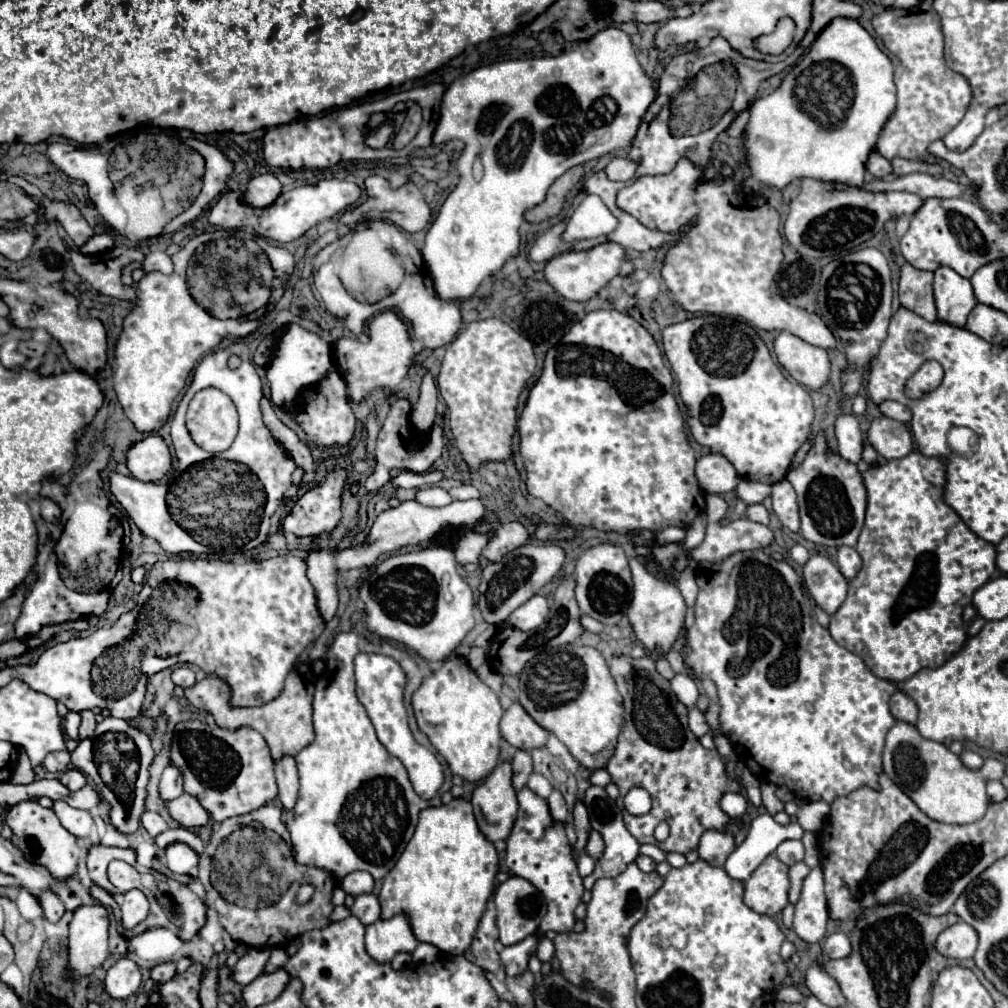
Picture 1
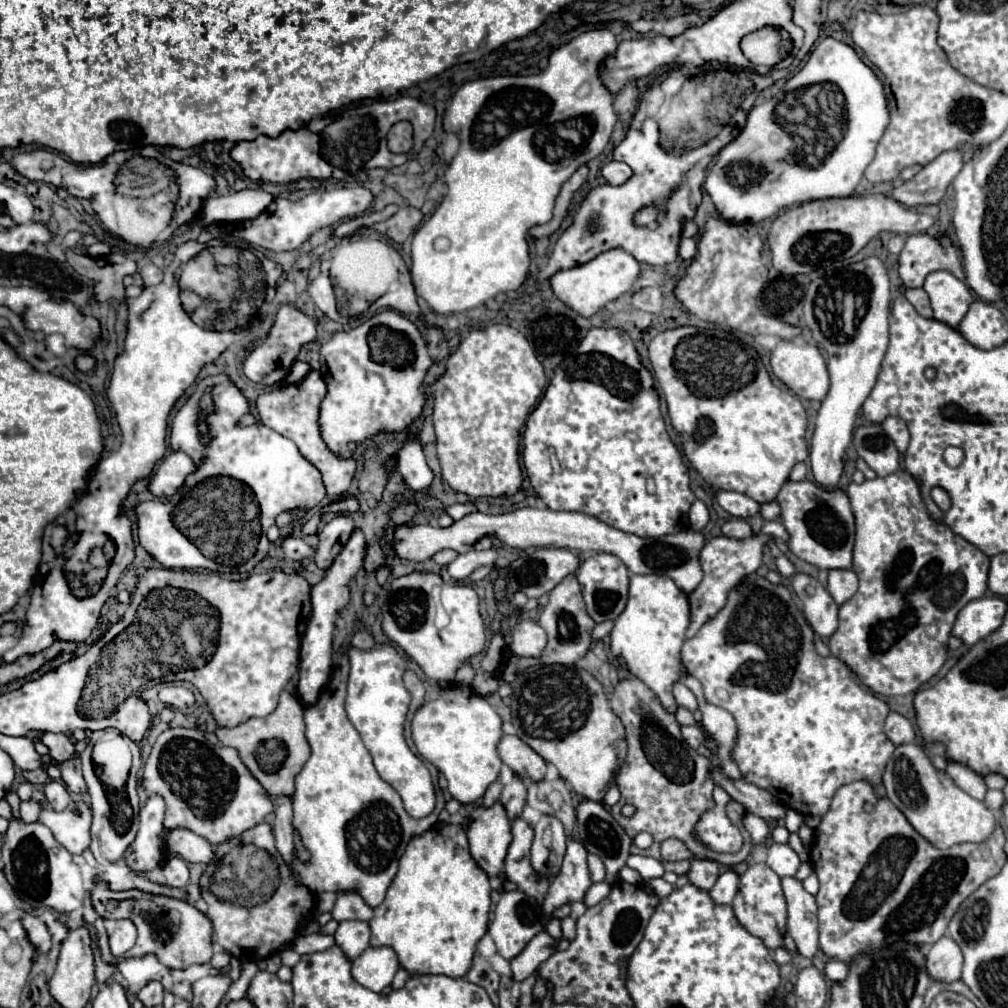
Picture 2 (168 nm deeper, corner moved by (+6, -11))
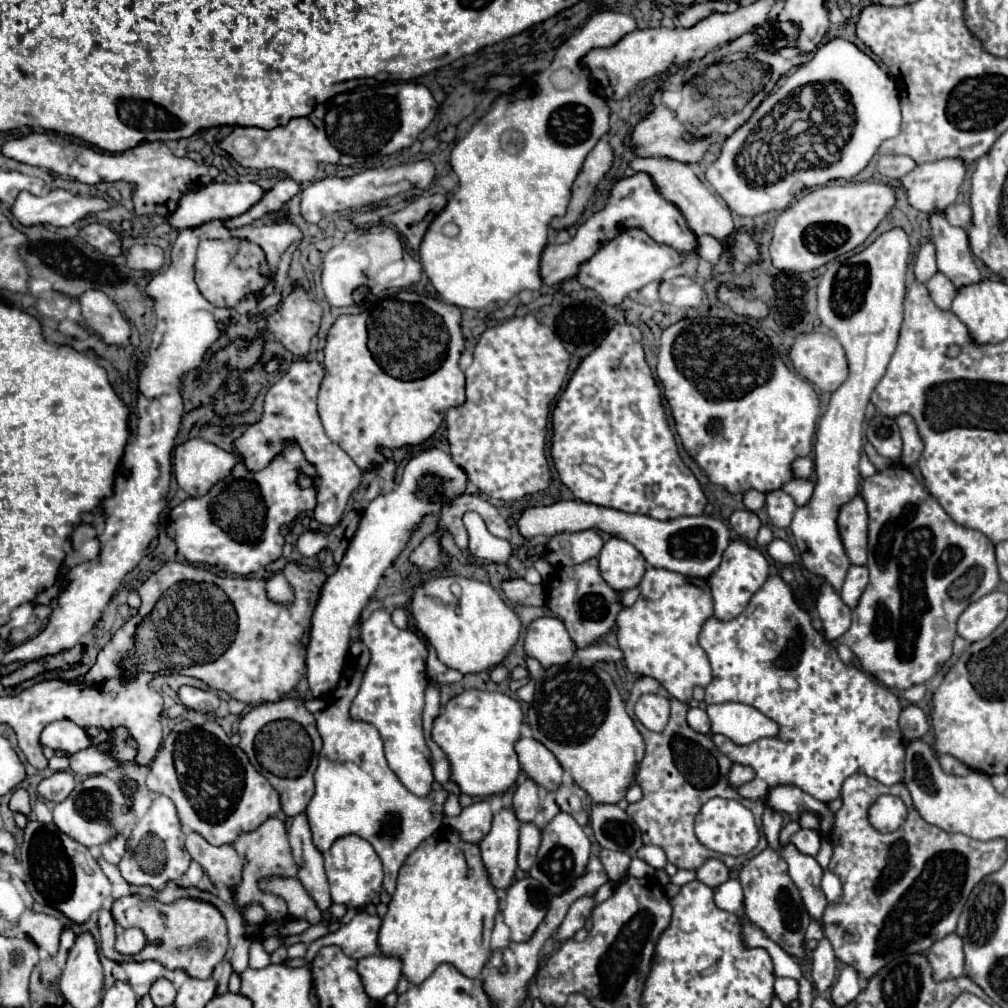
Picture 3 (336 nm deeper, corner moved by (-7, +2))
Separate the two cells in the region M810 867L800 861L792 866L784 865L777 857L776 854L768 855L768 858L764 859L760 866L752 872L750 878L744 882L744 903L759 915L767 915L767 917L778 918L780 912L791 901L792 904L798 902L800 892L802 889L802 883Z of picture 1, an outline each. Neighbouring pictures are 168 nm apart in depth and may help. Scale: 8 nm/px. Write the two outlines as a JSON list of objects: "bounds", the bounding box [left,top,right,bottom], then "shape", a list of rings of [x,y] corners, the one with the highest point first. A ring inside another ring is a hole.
[{"bounds":[744,854,790,918],"shape":[[[776,854],[768,855],[760,866],[752,872],[750,878],[744,882],[744,903],[759,915],[767,915],[767,917],[778,918],[780,912],[790,901],[790,880],[789,866],[784,865]]]},{"bounds":[789,861,810,904],"shape":[[[803,861],[789,866],[790,901],[792,904],[798,902],[802,889],[802,883],[805,877],[808,876],[808,872],[810,870],[810,867],[808,867],[806,863],[803,863]]]}]

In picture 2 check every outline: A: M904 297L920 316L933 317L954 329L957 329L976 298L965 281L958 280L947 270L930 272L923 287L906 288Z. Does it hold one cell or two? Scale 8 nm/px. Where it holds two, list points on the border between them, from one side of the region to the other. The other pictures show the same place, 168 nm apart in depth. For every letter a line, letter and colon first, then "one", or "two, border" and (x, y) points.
A: two, border (923, 287), (922, 289), (927, 295), (933, 316)

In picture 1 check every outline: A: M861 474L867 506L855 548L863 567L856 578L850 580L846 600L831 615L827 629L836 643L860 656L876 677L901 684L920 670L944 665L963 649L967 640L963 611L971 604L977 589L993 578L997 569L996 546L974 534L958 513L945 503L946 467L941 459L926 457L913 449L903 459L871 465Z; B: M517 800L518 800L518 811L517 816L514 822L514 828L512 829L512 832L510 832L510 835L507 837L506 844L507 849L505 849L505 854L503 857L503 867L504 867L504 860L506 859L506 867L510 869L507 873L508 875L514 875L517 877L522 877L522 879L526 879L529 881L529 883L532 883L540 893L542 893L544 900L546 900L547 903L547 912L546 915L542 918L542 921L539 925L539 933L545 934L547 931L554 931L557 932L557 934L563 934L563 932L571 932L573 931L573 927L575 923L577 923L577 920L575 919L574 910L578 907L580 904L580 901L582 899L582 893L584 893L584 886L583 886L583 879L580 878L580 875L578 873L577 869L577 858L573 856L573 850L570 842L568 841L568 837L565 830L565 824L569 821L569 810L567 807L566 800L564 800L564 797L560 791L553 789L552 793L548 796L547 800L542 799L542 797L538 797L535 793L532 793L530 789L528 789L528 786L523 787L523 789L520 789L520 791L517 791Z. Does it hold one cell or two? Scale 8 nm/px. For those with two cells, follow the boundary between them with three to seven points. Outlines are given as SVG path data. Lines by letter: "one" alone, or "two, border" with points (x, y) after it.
A: one
B: two, border (547, 800), (549, 814), (564, 825)

